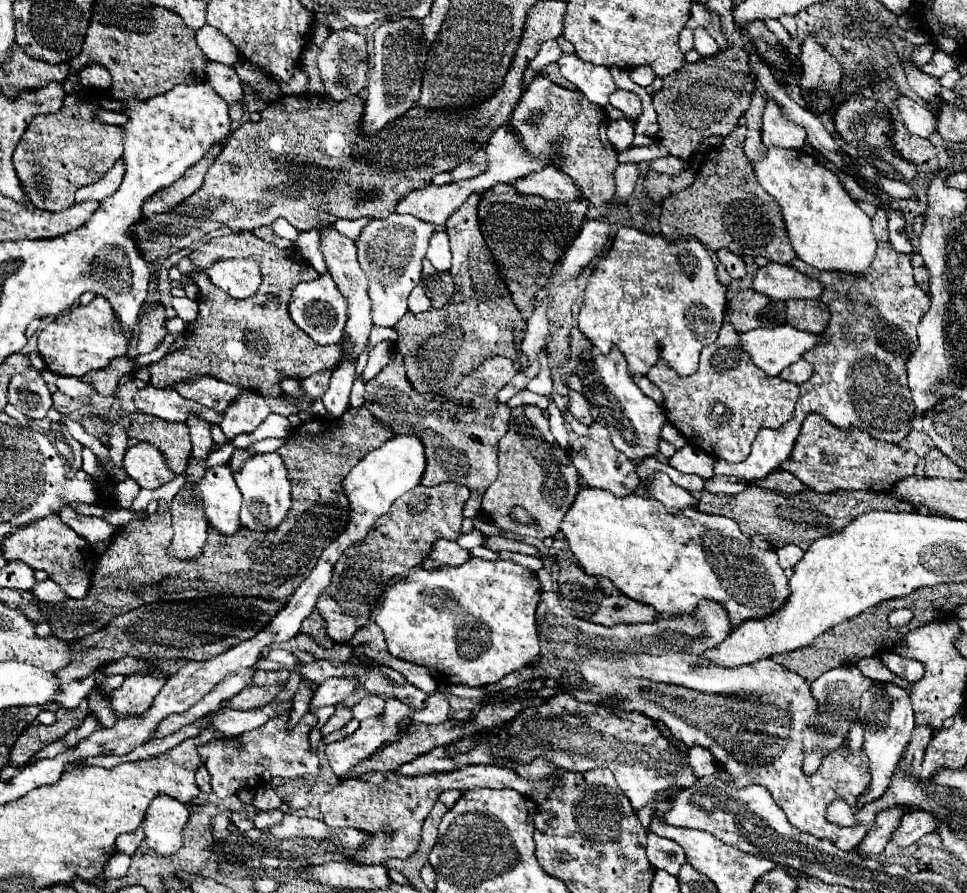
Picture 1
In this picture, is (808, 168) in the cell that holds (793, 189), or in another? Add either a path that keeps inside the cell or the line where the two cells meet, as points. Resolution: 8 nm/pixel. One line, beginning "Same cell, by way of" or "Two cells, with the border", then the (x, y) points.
Same cell, by way of (792, 190), (782, 182)

